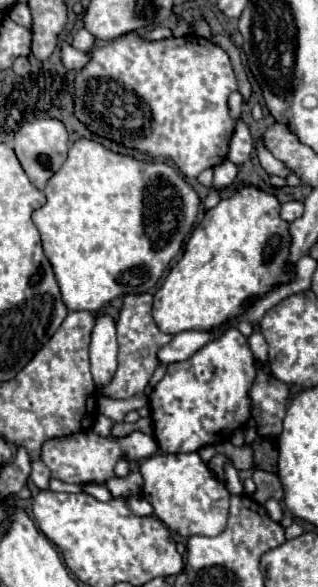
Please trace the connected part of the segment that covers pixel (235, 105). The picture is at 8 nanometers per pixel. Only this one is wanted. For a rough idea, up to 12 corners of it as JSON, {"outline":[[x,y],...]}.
{"outline":[[239,92],[229,96],[229,112],[233,120],[241,118],[243,96]]}

